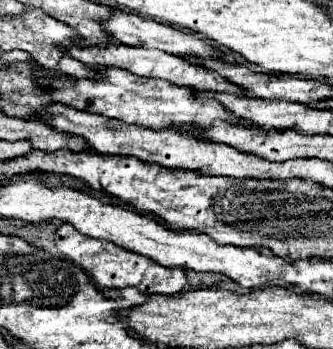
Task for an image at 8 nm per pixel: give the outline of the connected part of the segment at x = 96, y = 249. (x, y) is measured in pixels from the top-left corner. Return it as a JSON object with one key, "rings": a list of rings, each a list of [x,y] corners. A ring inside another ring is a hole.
{"rings":[[[62,223],[56,231],[56,247],[60,253],[68,255],[76,265],[84,269],[86,275],[92,277],[92,281],[100,287],[136,287],[142,293],[160,293],[160,295],[176,295],[186,285],[186,273],[182,269],[170,269],[154,263],[148,257],[142,257],[138,253],[126,251],[112,241],[94,239],[88,235],[82,235],[70,223]]]}

